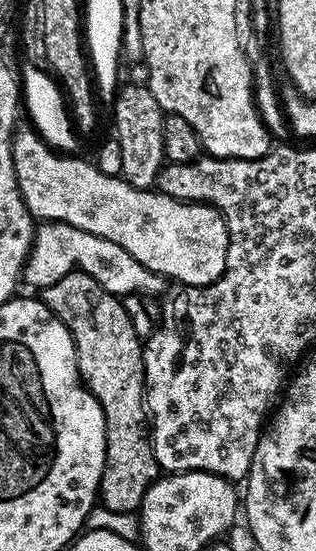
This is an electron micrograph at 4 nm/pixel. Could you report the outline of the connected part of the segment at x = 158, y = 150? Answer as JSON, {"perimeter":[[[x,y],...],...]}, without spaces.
{"perimeter":[[[126,85],[115,95],[112,109],[114,109],[112,135],[120,145],[121,178],[139,189],[153,188],[158,182],[158,175],[166,159],[162,129],[164,112],[161,105],[150,92],[149,86]]]}

